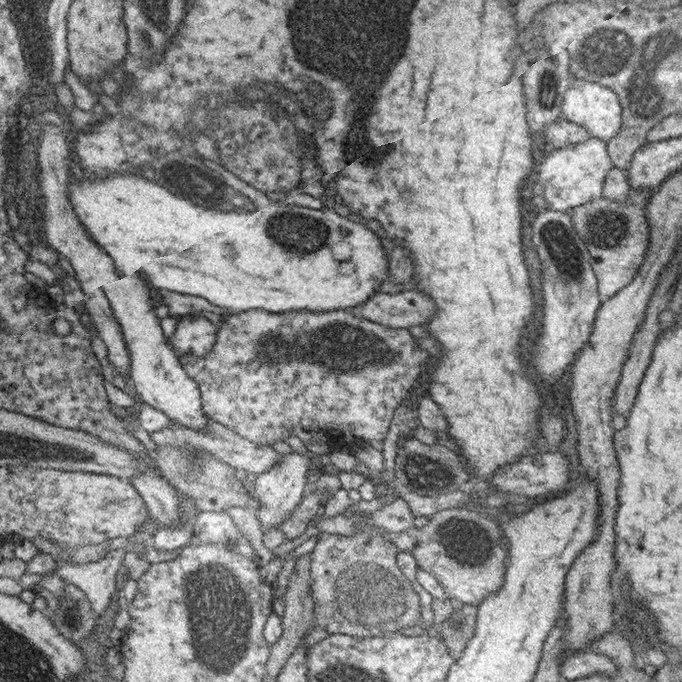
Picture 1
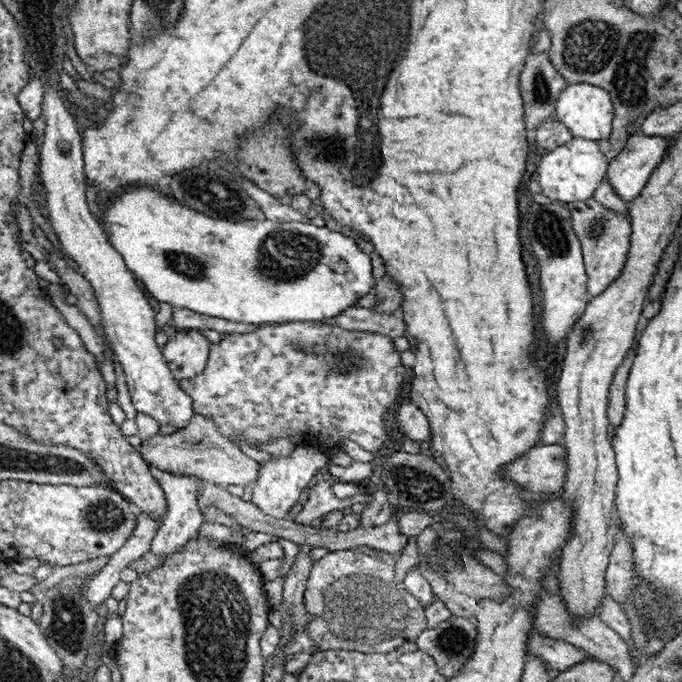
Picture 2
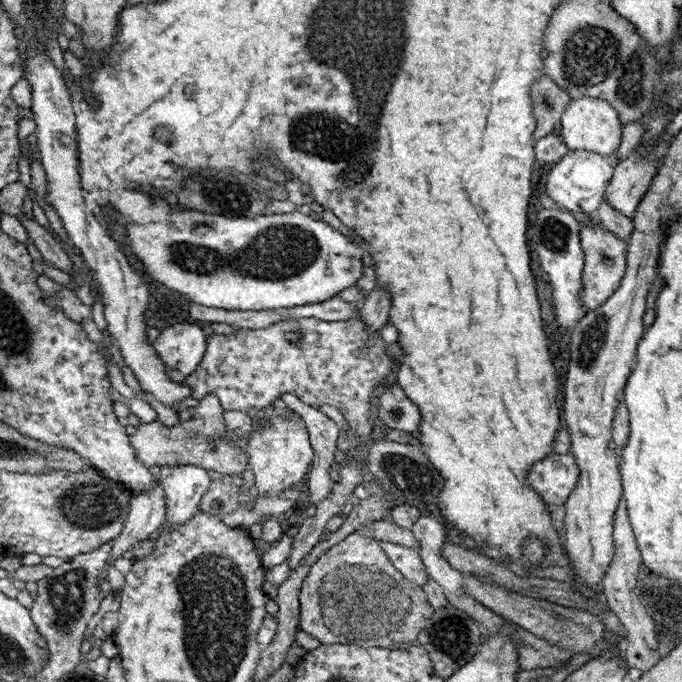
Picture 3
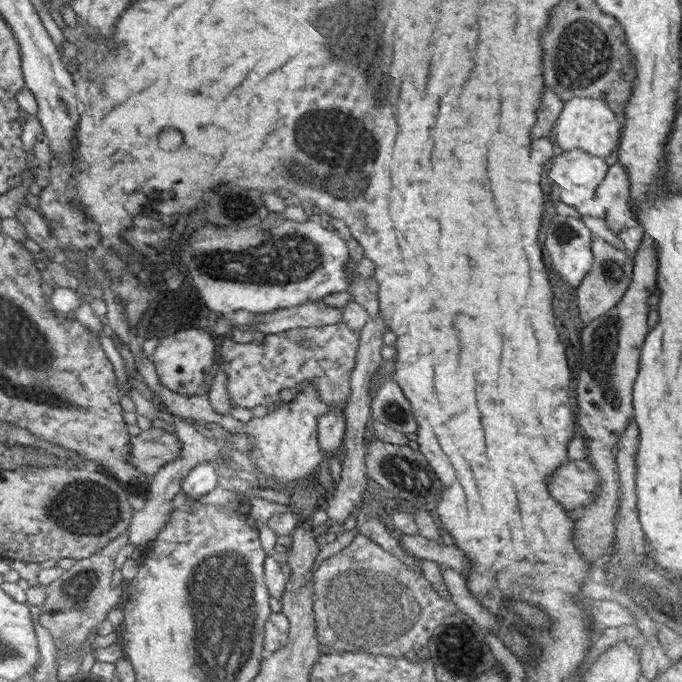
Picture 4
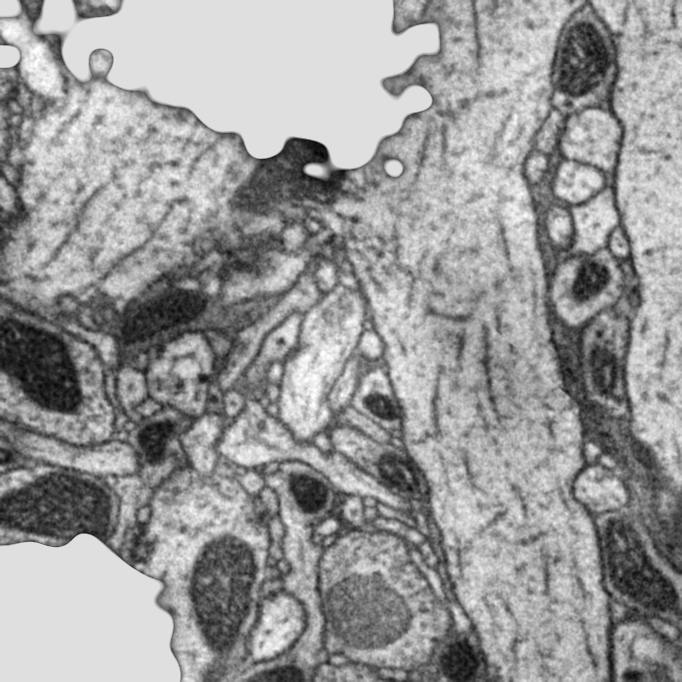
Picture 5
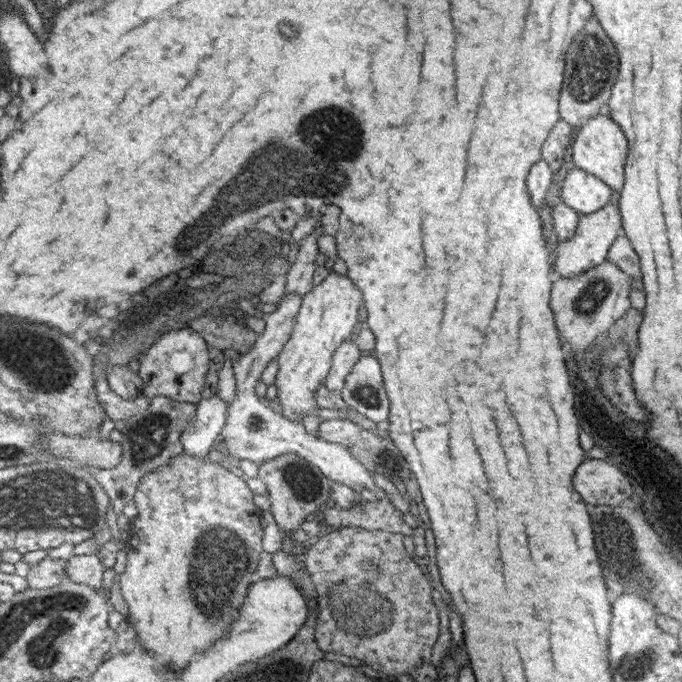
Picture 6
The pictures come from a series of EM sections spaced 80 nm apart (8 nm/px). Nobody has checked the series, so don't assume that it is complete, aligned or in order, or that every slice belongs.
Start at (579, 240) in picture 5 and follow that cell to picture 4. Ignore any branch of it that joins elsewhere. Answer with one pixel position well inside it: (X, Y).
(612, 201)

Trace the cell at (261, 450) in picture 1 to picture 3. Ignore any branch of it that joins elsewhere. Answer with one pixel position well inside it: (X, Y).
(201, 439)

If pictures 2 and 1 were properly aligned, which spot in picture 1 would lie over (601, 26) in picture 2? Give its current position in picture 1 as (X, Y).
(610, 31)

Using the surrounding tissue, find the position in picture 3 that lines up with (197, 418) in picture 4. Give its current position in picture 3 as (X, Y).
(190, 414)

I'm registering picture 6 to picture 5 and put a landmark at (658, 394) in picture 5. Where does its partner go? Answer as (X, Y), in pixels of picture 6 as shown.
(664, 400)

